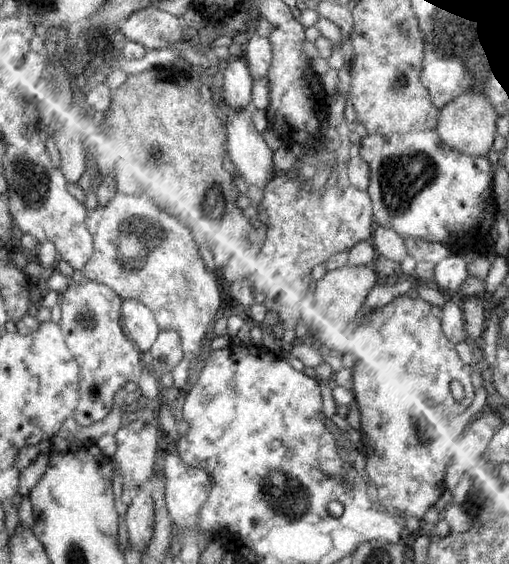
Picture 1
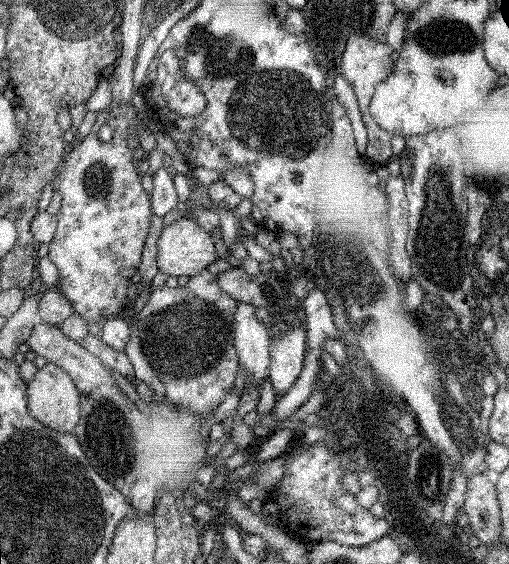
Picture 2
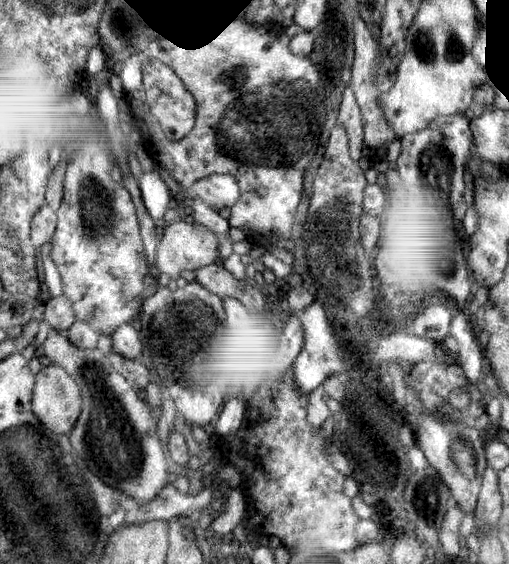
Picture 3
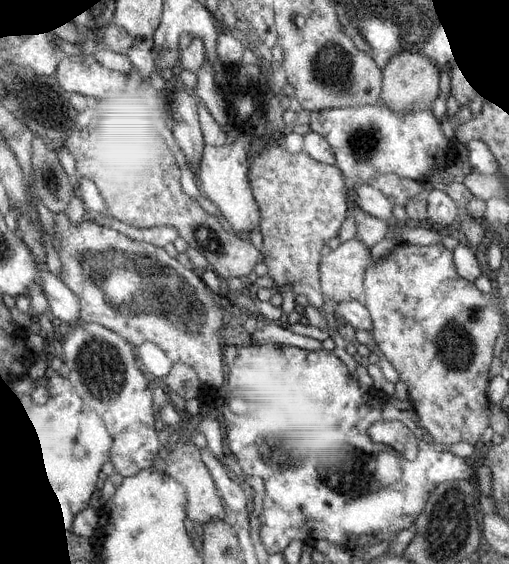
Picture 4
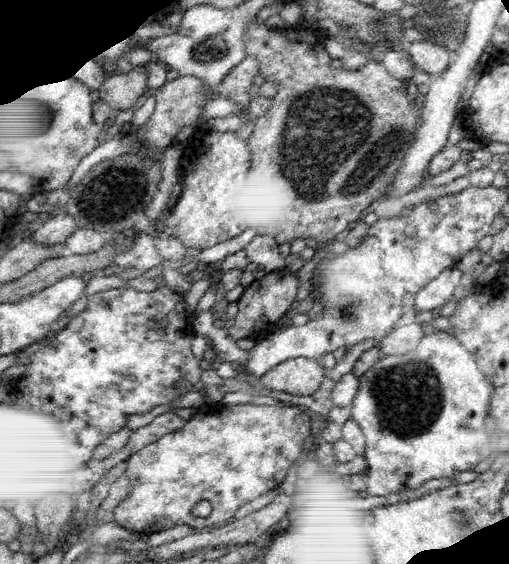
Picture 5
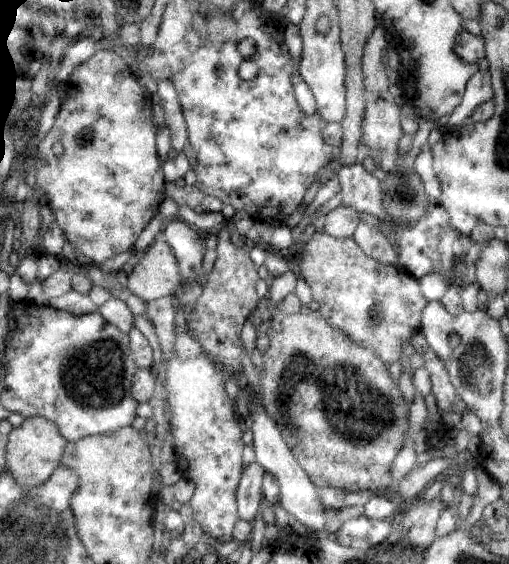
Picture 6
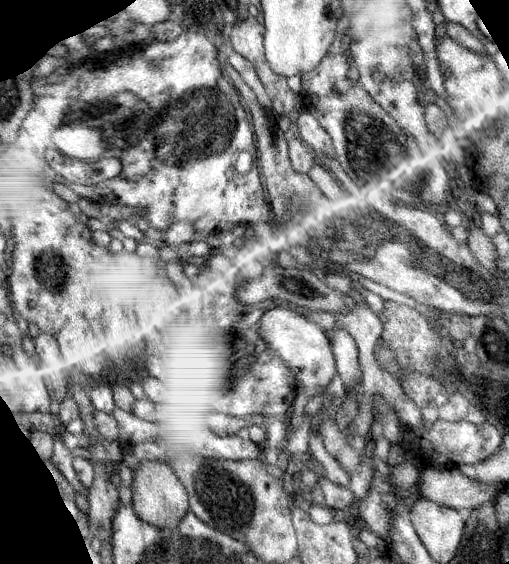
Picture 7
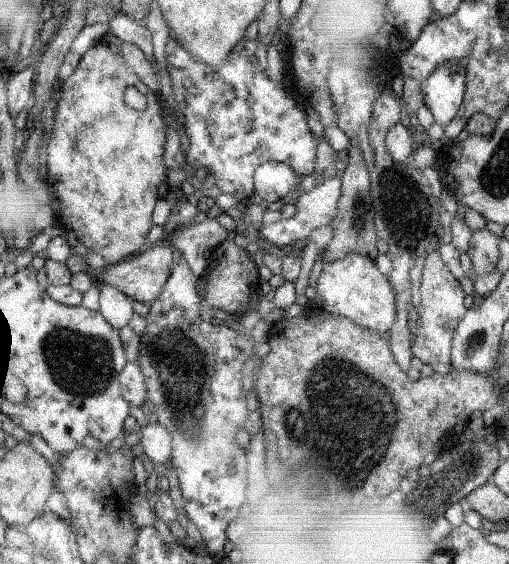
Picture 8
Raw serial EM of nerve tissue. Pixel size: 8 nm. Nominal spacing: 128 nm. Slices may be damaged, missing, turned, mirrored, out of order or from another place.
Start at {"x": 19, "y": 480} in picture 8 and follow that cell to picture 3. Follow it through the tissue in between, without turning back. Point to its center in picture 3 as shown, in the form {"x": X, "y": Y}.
{"x": 57, "y": 398}

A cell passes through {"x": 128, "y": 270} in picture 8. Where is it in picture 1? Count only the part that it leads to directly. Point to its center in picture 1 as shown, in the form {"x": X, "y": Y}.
{"x": 341, "y": 292}

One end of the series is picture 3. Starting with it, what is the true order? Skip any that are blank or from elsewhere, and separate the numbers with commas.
3, 2, 7, 4, 1, 6, 5, 8

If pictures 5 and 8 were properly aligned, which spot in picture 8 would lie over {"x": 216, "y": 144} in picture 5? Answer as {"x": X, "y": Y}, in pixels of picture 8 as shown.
{"x": 395, "y": 310}

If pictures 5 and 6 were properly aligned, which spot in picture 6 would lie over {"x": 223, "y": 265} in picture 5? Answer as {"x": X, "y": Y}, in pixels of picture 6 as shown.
{"x": 292, "y": 262}

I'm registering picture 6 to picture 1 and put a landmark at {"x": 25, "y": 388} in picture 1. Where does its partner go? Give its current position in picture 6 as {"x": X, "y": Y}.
{"x": 487, "y": 177}

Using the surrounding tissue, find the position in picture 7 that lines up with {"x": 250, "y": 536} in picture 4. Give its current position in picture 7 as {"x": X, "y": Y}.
{"x": 214, "y": 27}

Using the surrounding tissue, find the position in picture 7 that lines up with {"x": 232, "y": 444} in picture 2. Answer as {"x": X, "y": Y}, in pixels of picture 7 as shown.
{"x": 327, "y": 423}

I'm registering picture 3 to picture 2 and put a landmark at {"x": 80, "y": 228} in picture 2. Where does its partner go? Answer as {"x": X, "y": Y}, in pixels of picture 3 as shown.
{"x": 80, "y": 231}

